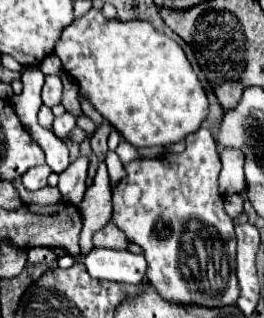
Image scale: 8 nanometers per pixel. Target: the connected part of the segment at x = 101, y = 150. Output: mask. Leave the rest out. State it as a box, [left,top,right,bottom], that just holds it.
[91,122,113,160]

